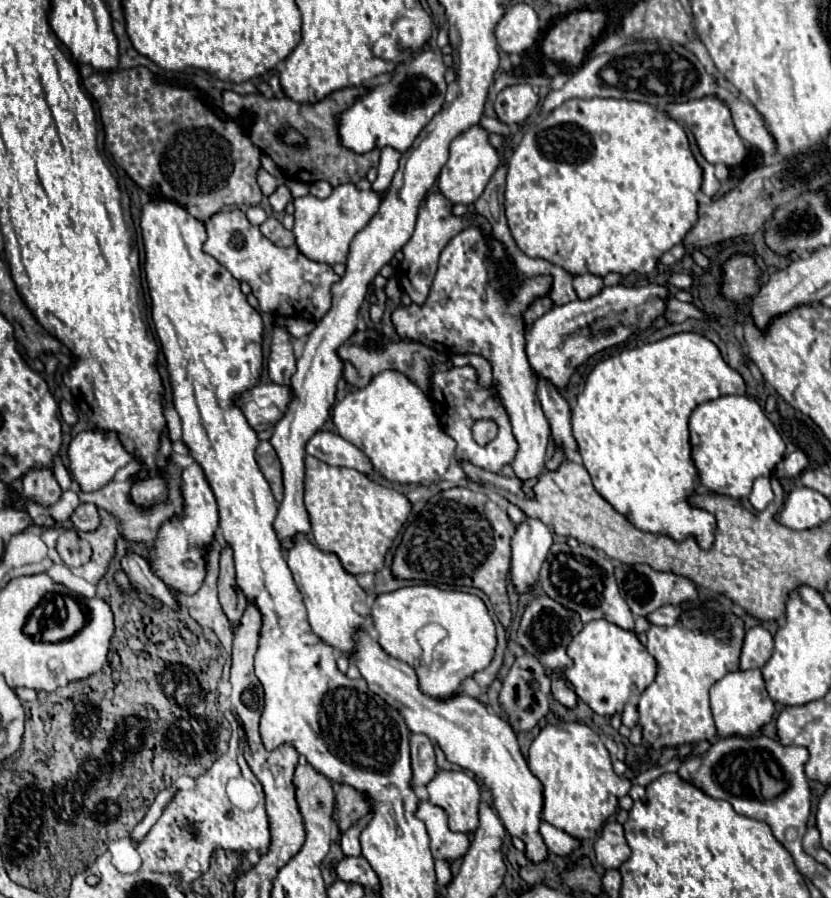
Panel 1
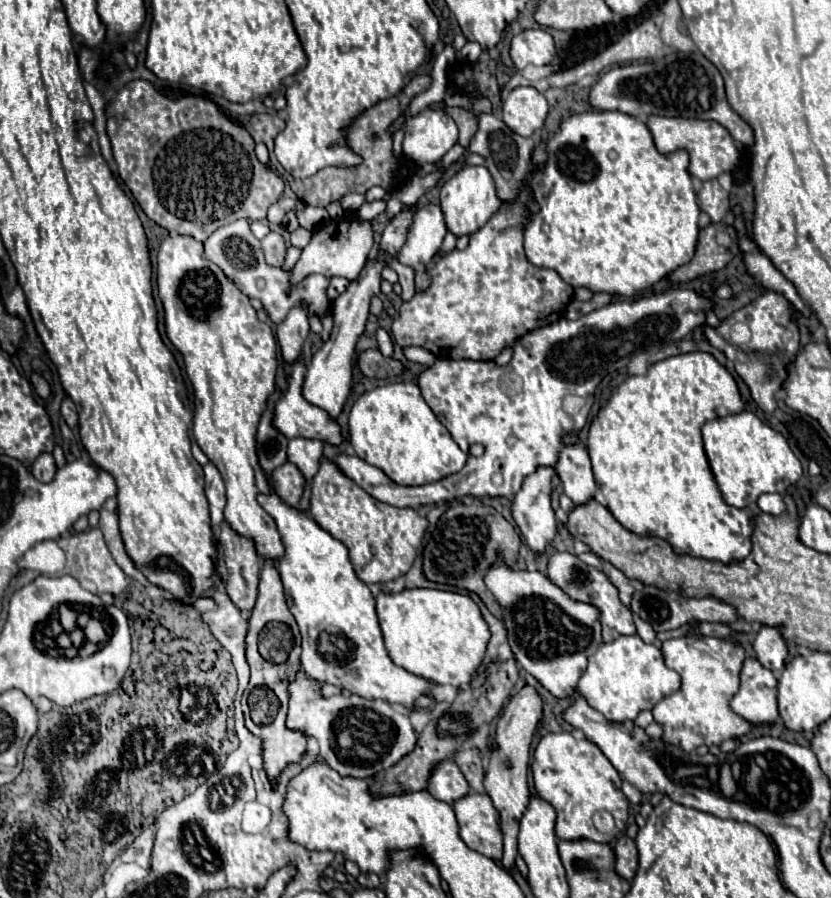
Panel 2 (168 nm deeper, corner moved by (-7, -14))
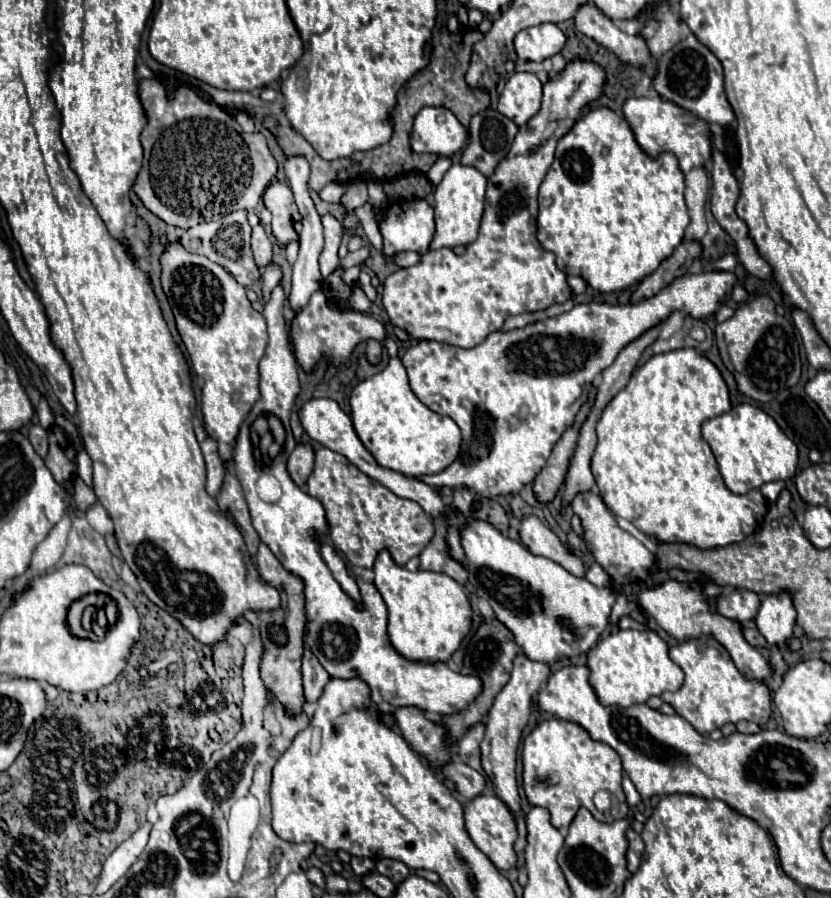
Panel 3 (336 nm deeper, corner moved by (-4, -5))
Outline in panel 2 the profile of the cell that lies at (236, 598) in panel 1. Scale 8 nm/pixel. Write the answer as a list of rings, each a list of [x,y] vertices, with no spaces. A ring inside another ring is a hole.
[[[226,520],[220,524],[220,528],[222,532],[218,542],[228,568],[226,592],[238,608],[252,610],[258,596],[258,574],[262,558],[256,552],[254,540],[234,532]]]

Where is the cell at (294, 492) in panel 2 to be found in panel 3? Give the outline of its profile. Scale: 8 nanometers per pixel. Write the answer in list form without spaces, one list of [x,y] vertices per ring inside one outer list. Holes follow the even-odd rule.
[[[299,443],[293,449],[293,453],[289,455],[287,471],[289,471],[291,479],[295,481],[295,485],[305,489],[305,483],[307,483],[311,471],[313,471],[313,449],[305,443]]]

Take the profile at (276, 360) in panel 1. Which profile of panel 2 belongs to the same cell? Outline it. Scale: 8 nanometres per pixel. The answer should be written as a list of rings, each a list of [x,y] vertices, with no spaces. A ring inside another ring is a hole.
[[[298,304],[294,306],[288,316],[278,324],[278,342],[282,348],[282,356],[286,362],[286,370],[290,372],[292,362],[298,358],[300,350],[302,350],[302,342],[306,340],[310,326],[308,326],[308,308],[306,304]]]

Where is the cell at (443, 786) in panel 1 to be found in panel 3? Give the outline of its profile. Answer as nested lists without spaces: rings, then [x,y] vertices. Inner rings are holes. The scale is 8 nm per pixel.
[[[483,793],[483,795],[475,797],[475,801],[467,801],[463,811],[465,811],[465,829],[471,837],[471,841],[495,863],[495,867],[499,871],[507,871],[507,869],[515,867],[517,855],[513,851],[513,843],[517,839],[517,829],[515,829],[515,819],[509,813],[507,805],[499,797]]]

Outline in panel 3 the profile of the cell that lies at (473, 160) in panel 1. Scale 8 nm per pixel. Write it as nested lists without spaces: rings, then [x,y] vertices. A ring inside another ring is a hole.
[[[453,163],[451,169],[445,173],[443,181],[435,187],[433,193],[433,207],[435,207],[435,237],[431,241],[431,249],[449,247],[455,245],[469,245],[475,241],[483,205],[485,205],[485,189],[487,189],[487,177],[479,173],[475,167]]]

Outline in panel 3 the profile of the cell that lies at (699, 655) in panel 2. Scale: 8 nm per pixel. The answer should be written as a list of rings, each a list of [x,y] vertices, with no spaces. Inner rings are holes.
[[[689,639],[669,647],[669,657],[683,669],[685,681],[679,691],[663,693],[661,699],[669,703],[683,719],[687,719],[699,733],[711,733],[715,729],[721,729],[725,723],[739,721],[753,721],[759,727],[765,727],[771,715],[769,689],[761,681],[747,681],[737,671],[727,651],[723,651],[721,647],[699,649],[697,641]]]

